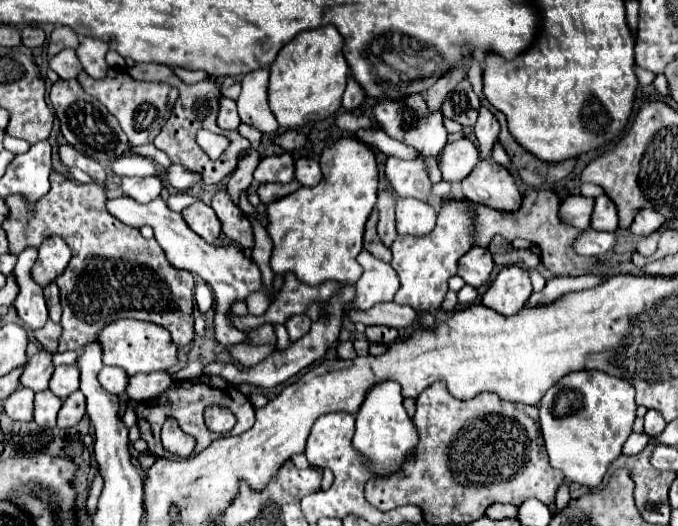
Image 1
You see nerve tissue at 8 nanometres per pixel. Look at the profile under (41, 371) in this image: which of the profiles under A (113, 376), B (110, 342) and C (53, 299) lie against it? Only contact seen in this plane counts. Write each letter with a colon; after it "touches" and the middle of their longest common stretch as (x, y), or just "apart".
A: apart
B: apart
C: apart

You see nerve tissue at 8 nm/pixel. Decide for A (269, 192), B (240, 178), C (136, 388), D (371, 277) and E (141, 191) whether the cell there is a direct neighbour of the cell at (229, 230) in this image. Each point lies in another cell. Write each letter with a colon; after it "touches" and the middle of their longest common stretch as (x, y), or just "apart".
A: apart
B: touches (231, 198)
C: apart
D: apart
E: apart

